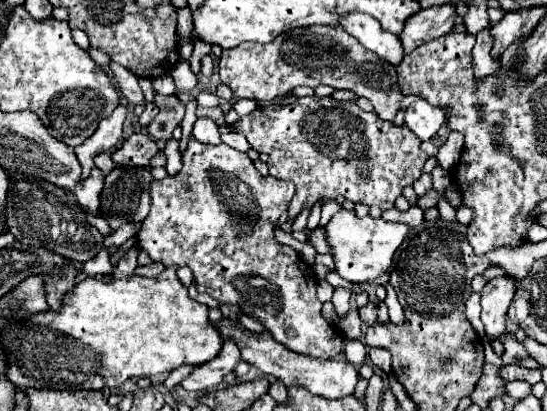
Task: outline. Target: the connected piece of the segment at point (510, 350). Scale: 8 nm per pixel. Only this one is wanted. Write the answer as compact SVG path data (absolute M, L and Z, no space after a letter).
M508 329L504 331L504 347L506 347L506 351L502 355L502 361L506 365L518 363L522 357L528 357L528 355L524 355L524 347L516 341L516 335L512 331L508 331Z

